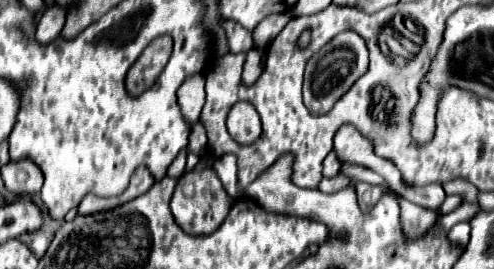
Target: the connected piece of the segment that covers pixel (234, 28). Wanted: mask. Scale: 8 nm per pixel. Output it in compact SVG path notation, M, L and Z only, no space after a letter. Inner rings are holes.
M221 20L221 26L227 34L227 42L229 42L231 52L249 52L253 48L251 32L247 32L243 26L235 24L233 20Z

